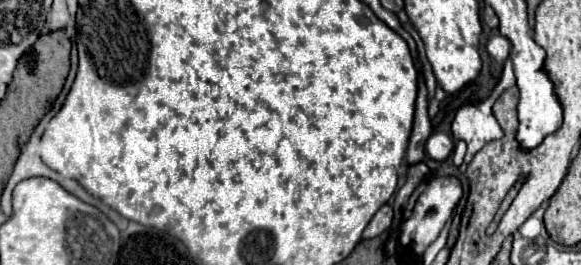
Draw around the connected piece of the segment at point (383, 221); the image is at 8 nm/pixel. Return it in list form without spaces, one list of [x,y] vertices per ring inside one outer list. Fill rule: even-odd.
[[[383,205],[383,207],[375,213],[375,217],[369,221],[369,225],[365,227],[361,239],[373,239],[373,237],[379,237],[381,233],[385,233],[385,231],[389,229],[391,219],[393,219],[393,209],[391,209],[391,205]]]

